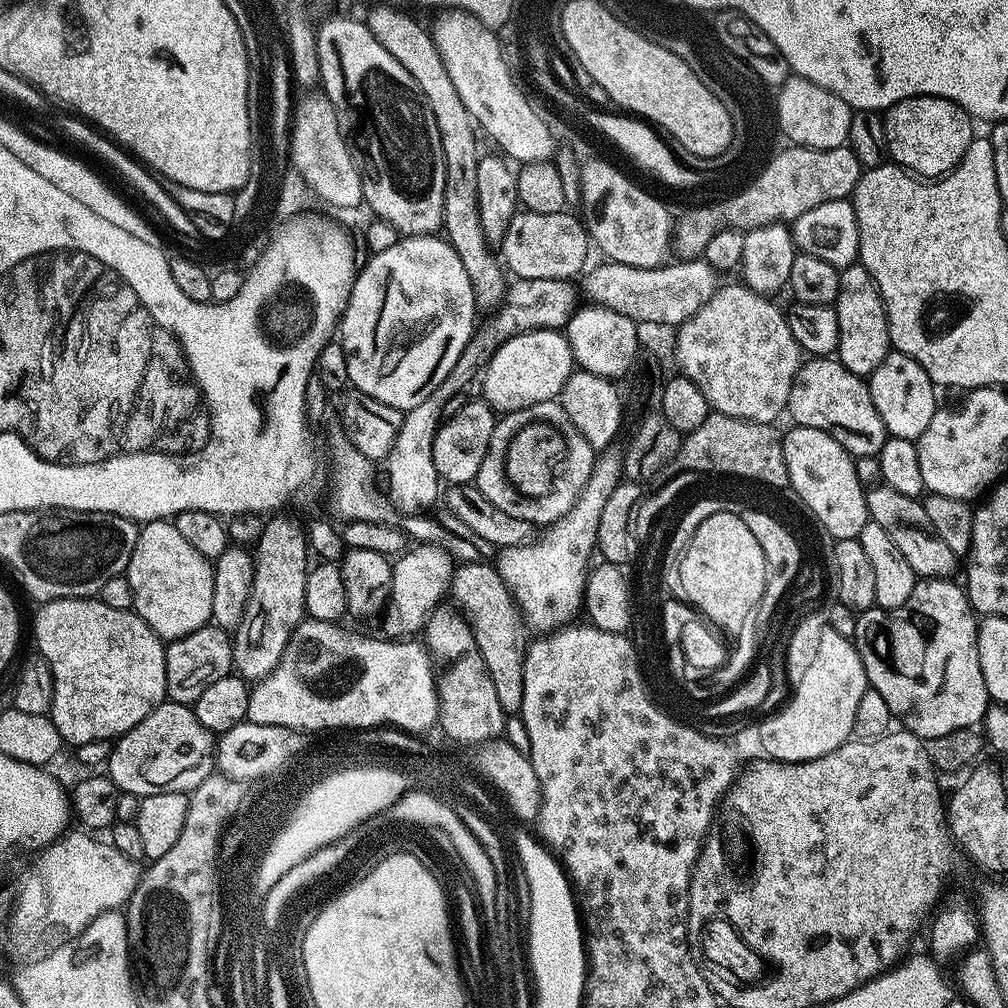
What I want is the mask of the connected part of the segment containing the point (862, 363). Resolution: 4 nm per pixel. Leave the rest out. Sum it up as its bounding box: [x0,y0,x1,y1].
[834,262,890,378]

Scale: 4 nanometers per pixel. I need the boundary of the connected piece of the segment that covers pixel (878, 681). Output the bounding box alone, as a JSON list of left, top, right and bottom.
[854,578,986,742]

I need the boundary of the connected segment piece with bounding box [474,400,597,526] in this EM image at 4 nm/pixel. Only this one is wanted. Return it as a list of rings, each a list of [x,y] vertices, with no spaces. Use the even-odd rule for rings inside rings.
[[[556,400],[538,402],[534,414],[550,416],[550,420],[554,420],[554,426],[534,426],[522,432],[518,440],[498,440],[494,434],[490,434],[490,446],[486,450],[486,458],[478,470],[474,483],[485,498],[494,506],[498,506],[498,510],[537,526],[550,526],[554,521],[561,520],[578,502],[590,478],[592,468],[596,465],[597,453],[590,446],[590,442],[582,438],[580,432],[572,430],[570,420],[566,420],[566,410]],[[510,442],[516,442],[516,444],[510,444]],[[524,448],[530,454],[534,454],[534,458],[530,468],[522,470],[522,484],[520,484],[522,488],[516,486],[514,490],[510,484],[492,486],[492,478],[490,478],[492,470],[486,470],[486,468],[492,468],[490,462],[512,462],[516,458],[524,458],[520,454],[524,452]],[[494,454],[512,454],[512,456],[494,456]],[[532,490],[534,490],[534,502],[530,504],[528,492]]]

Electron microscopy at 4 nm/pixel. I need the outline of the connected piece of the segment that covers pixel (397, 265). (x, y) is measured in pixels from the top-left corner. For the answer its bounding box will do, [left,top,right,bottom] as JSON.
[338,234,478,410]

